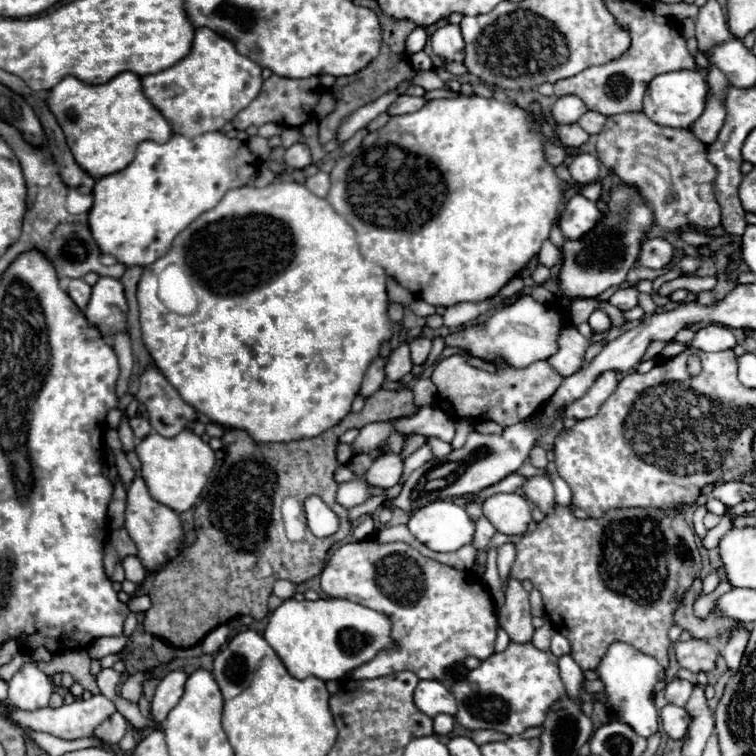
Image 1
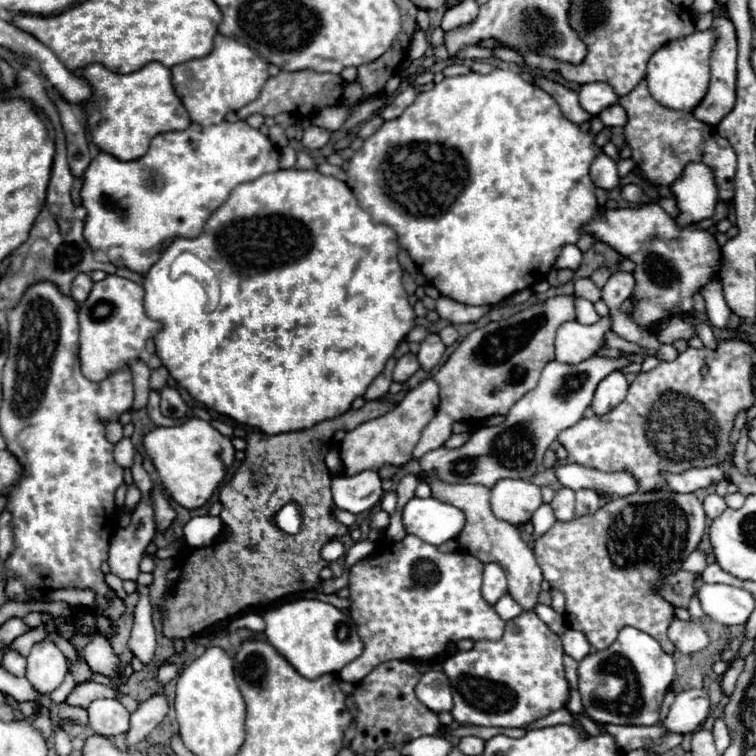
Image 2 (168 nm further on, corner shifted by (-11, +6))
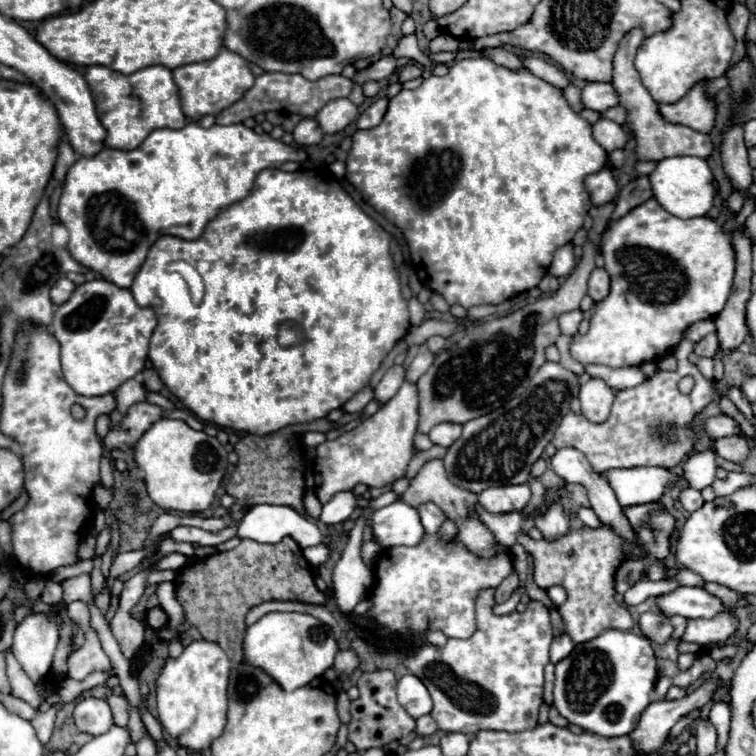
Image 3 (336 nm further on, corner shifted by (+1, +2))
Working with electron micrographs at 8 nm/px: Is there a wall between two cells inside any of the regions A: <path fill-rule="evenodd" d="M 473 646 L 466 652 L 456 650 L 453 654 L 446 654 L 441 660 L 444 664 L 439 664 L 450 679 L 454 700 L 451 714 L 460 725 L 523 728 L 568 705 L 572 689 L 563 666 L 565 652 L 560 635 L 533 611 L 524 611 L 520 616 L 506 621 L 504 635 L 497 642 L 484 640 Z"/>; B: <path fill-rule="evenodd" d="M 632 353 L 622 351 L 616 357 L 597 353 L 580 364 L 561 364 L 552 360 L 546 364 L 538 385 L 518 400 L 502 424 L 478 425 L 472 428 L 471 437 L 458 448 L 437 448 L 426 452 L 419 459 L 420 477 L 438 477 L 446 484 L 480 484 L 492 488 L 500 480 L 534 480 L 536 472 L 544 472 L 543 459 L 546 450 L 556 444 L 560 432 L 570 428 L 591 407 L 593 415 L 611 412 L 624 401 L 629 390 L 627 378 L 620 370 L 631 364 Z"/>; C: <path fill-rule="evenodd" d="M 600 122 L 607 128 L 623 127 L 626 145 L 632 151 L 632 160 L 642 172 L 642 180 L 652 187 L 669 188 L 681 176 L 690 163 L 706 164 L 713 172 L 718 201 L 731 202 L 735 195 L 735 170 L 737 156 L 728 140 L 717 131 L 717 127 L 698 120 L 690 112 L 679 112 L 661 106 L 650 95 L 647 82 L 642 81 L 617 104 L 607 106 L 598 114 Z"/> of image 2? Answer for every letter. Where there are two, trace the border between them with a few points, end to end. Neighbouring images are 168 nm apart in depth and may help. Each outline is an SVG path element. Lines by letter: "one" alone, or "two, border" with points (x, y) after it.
A: one
B: two, border (619, 371), (612, 371), (595, 388), (590, 403), (591, 406)
C: two, border (617, 102), (626, 115), (626, 121), (623, 126)

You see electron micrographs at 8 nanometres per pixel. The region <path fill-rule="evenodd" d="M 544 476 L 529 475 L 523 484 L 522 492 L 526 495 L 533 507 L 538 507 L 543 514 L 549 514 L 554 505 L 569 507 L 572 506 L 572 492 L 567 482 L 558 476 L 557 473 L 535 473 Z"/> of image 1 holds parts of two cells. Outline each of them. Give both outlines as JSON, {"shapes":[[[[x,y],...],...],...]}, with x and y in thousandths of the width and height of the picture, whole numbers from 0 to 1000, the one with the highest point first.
{"shapes":[[[[708,626],[718,627],[720,630],[700,628],[692,640],[690,651],[696,655],[705,671],[712,671],[718,680],[726,680],[731,675],[735,663],[733,659],[733,643],[729,639],[726,627],[724,626]]],[[[737,626],[726,627],[726,631],[733,643],[735,668],[759,673],[759,669],[757,669],[757,651],[753,642],[750,642],[750,638],[747,638],[742,630],[738,630]]]]}

